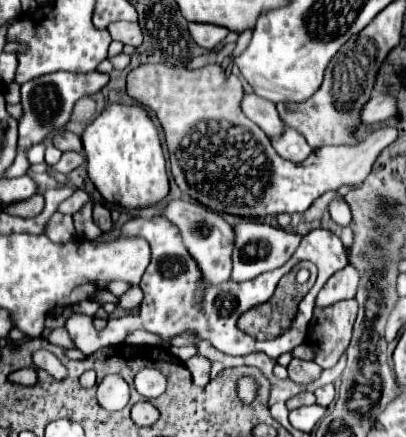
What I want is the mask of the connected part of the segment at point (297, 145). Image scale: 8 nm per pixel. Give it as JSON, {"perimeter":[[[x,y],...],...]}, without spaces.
{"perimeter":[[[285,123],[285,129],[281,135],[271,137],[271,145],[283,159],[293,161],[293,163],[301,163],[303,159],[307,159],[311,155],[311,147],[305,141],[305,137],[297,129],[289,127],[287,123]]]}

